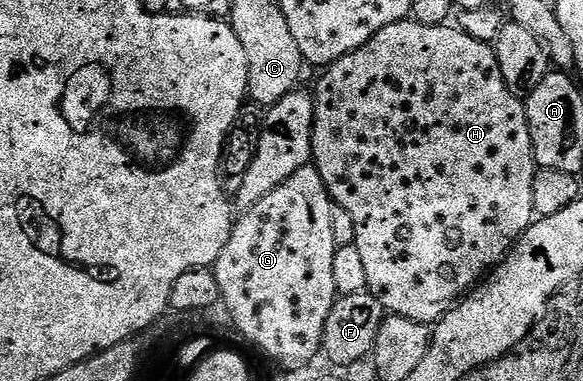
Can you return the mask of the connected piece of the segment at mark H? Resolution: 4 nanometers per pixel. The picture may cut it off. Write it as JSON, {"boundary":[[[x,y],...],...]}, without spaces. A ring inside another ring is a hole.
{"boundary":[[[414,20],[394,22],[381,28],[381,32],[374,34],[366,46],[331,63],[324,74],[327,75],[319,82],[319,92],[313,96],[315,131],[311,157],[313,165],[325,180],[327,191],[331,193],[331,201],[353,216],[354,245],[357,252],[361,252],[361,261],[365,263],[367,290],[377,300],[381,300],[387,314],[434,324],[445,317],[484,275],[494,270],[510,254],[511,247],[536,221],[533,180],[537,163],[524,99],[505,84],[494,45],[477,40],[451,24],[426,26]]]}

